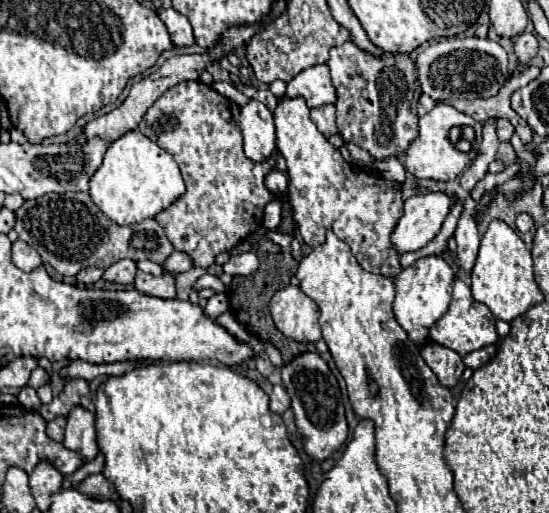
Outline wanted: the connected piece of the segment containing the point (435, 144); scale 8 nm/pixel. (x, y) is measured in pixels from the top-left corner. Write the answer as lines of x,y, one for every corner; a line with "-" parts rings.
439,102
429,114
421,116
419,118
419,138
405,152
405,170
409,170
419,180
423,180
423,178
429,178
429,180
455,180
467,168
467,164
475,158
475,148
469,154
463,154
449,142
449,130
453,126
463,126
463,124
469,124
469,126
475,128
475,134
477,134
475,144
479,144
483,124
473,120
471,116
459,112
451,104
441,104

